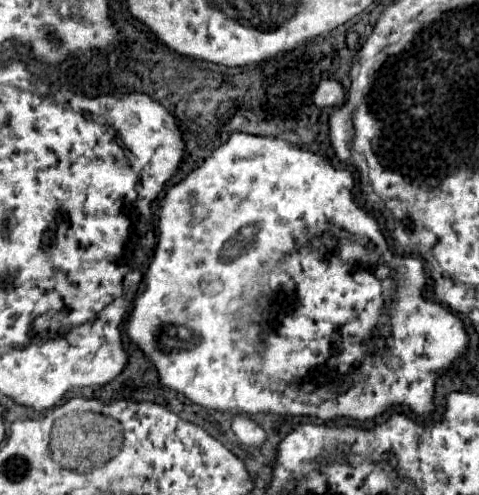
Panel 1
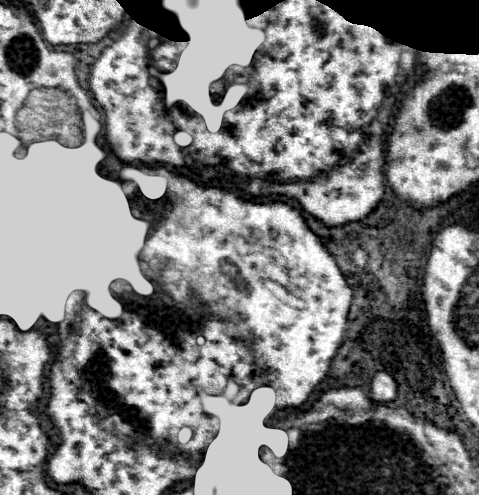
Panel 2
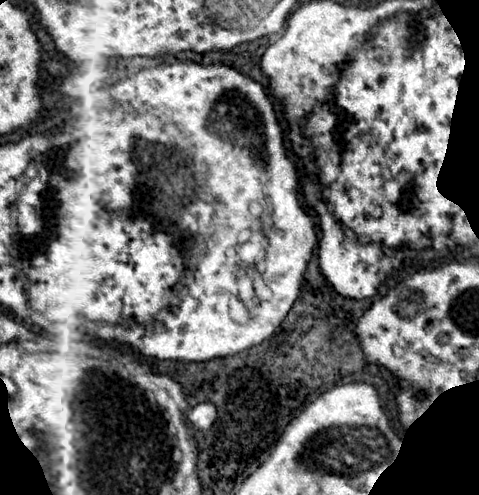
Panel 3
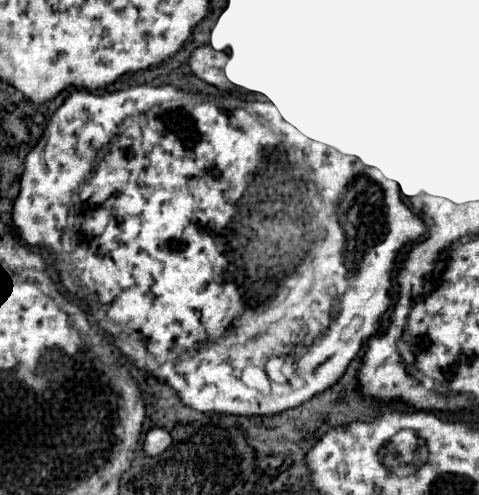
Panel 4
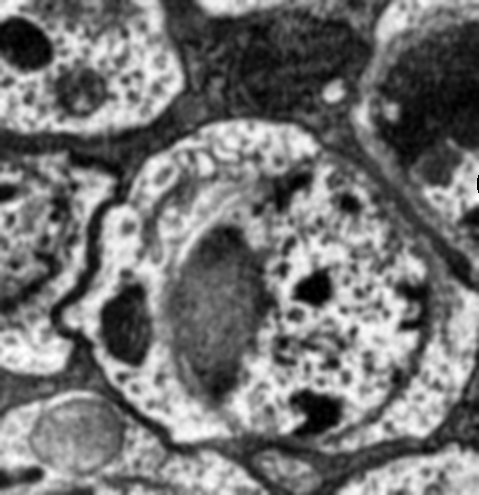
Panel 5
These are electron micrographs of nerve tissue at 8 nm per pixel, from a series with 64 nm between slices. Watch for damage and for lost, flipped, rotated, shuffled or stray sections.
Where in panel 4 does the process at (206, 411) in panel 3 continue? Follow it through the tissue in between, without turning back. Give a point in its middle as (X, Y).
(156, 440)

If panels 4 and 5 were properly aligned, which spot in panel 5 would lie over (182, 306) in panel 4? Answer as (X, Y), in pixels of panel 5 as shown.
(306, 229)

